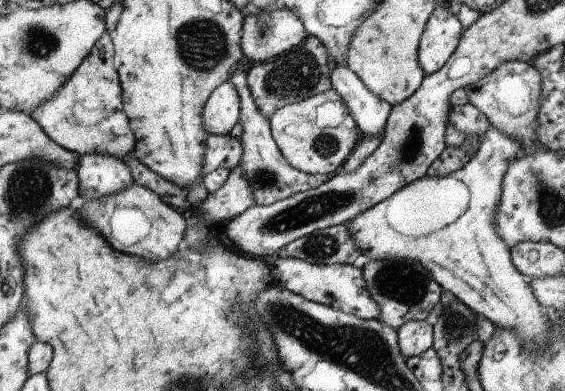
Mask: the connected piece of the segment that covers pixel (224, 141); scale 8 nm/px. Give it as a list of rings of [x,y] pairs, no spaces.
[[[208,135],[202,173],[207,176],[224,166],[228,166],[233,171],[241,164],[243,155],[241,138],[233,138],[229,135]]]

